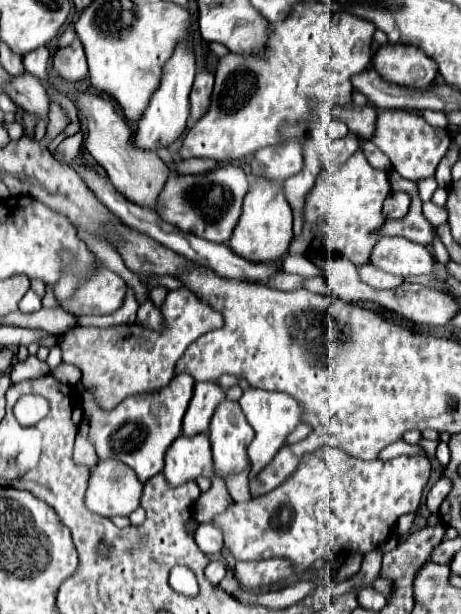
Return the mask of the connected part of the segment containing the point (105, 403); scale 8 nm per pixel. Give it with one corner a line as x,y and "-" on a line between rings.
185,287
167,293
161,313
167,321
167,329
163,331
151,331
141,325
117,325
107,329
73,327
59,339
63,361
73,363
81,369
85,389
103,409
113,409
131,395
165,387
175,377
175,363
181,359
185,349
207,331
223,327
223,315
199,301

